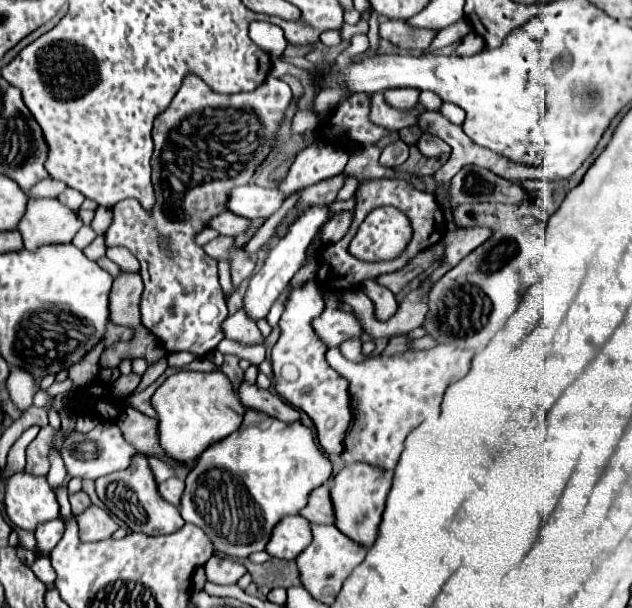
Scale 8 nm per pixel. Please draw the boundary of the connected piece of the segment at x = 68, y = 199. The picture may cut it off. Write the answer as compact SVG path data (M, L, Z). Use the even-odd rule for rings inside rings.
M65 188L65 192L63 194L59 194L59 198L57 198L61 204L65 204L67 208L71 208L73 212L77 212L79 210L79 206L83 204L83 200L85 200L85 196L81 194L81 192L77 192L77 190L73 190L73 188Z

